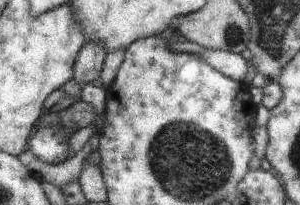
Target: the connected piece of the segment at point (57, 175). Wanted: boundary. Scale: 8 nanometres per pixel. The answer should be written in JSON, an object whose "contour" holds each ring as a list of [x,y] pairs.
{"contour":[[[85,141],[83,146],[77,149],[76,155],[65,162],[53,165],[39,161],[30,150],[18,156],[23,166],[40,181],[45,181],[51,185],[62,188],[71,183],[78,183],[81,171],[83,170],[83,162],[92,153],[90,144]]]}

